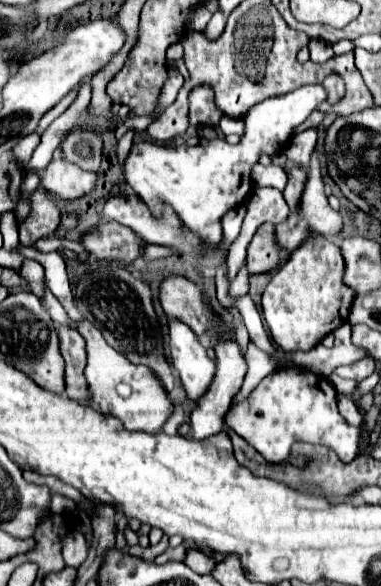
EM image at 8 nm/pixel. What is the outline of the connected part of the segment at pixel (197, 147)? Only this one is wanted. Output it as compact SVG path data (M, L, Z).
M305 85L305 87L295 89L289 95L273 97L273 99L267 99L267 101L255 105L255 109L251 109L245 115L245 135L237 145L229 145L223 139L209 141L203 137L191 137L179 147L161 147L161 145L149 143L149 141L137 143L131 147L129 157L125 161L125 179L131 185L131 189L149 205L149 209L153 211L155 217L161 217L165 207L171 207L177 213L177 217L181 219L183 227L187 231L191 231L193 235L197 235L207 249L213 249L221 241L219 221L221 221L223 213L227 213L227 209L233 209L235 205L241 205L253 189L251 167L257 163L259 155L261 153L271 155L271 153L279 153L279 149L285 149L287 139L291 137L291 129L301 125L323 99L325 99L325 89L321 85Z

